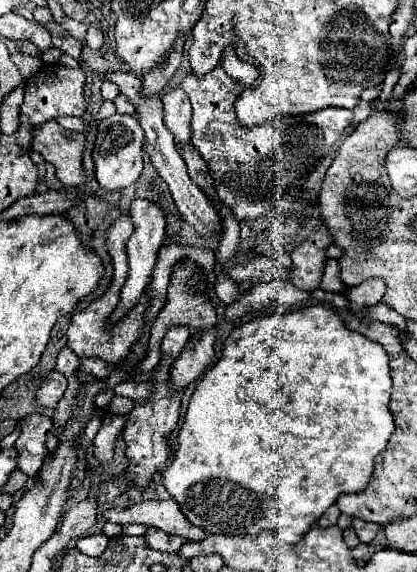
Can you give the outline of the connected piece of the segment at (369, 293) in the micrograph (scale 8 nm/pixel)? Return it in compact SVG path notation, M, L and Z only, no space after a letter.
M370 278L370 280L354 286L354 288L348 288L346 298L350 300L352 308L356 312L360 312L362 308L376 306L382 300L384 292L386 292L386 286L382 284L382 280L380 278Z

